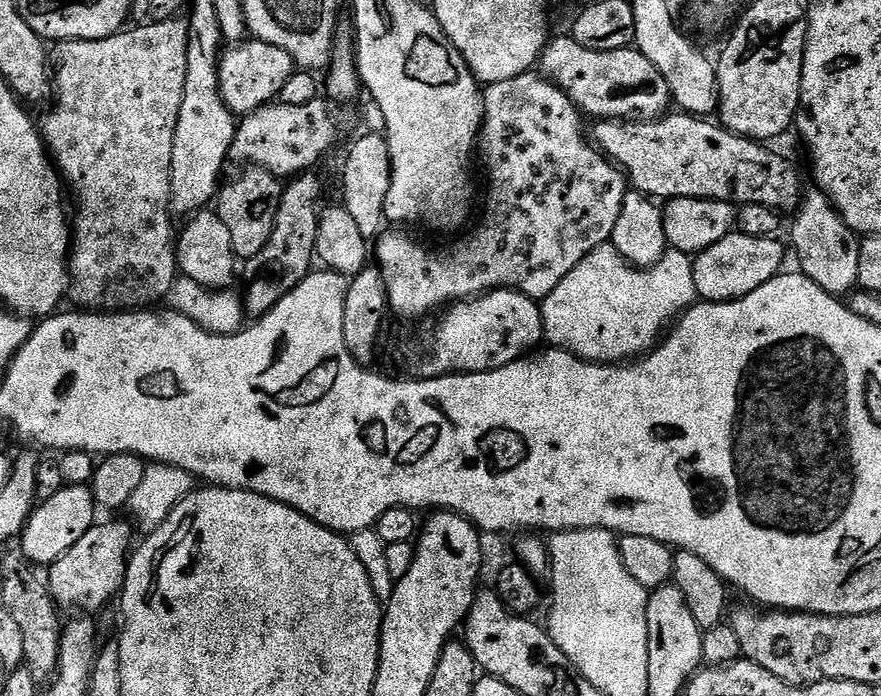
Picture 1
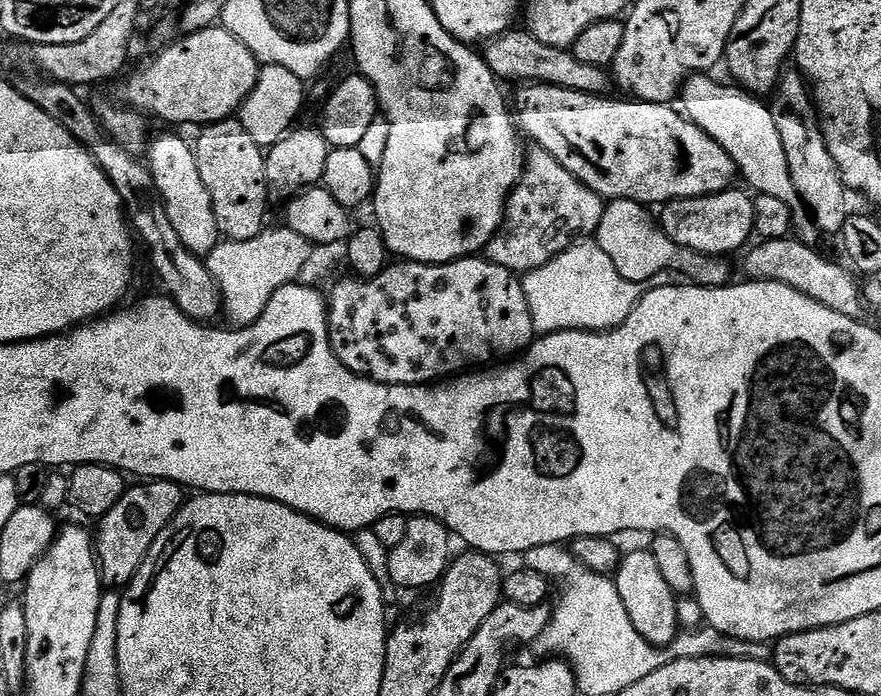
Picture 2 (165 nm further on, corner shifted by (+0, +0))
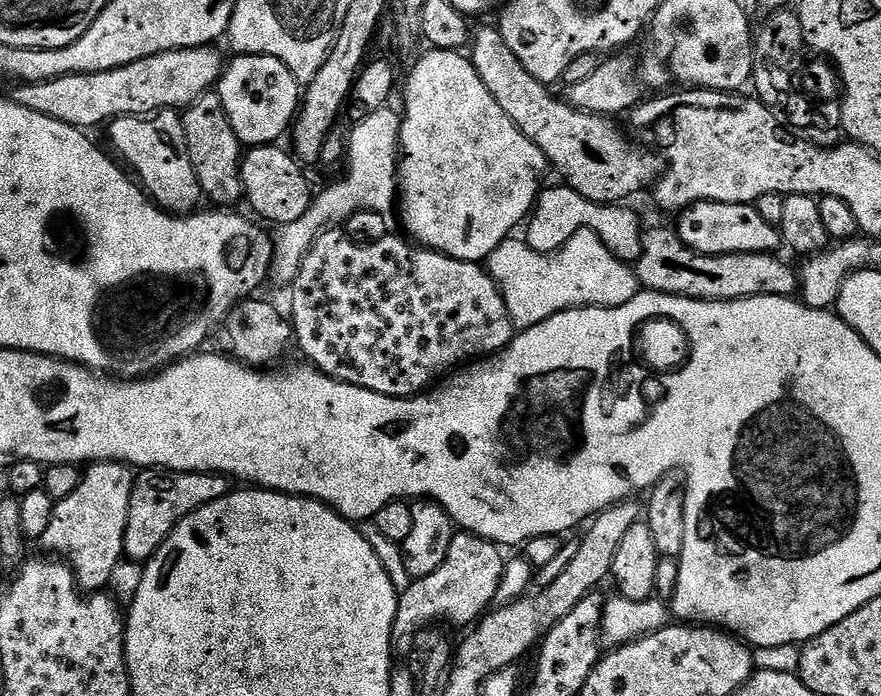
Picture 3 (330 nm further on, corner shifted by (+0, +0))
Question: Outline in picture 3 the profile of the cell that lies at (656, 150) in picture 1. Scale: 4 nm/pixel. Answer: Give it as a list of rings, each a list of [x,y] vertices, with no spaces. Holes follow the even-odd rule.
[[[499,27],[475,29],[470,40],[470,59],[478,70],[478,78],[486,82],[486,90],[494,94],[494,102],[542,150],[553,169],[564,175],[563,183],[601,206],[628,202],[631,196],[653,187],[662,174],[661,159],[645,147],[632,146],[617,130],[615,119],[583,112],[567,99],[552,96],[553,89],[534,78],[522,62],[506,46]]]

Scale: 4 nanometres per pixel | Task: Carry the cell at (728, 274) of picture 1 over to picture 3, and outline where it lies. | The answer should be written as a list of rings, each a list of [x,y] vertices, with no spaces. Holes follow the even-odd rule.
[[[558,184],[552,188],[545,187],[537,197],[536,207],[529,217],[526,242],[536,252],[552,255],[558,252],[580,228],[589,228],[598,234],[598,238],[619,260],[635,262],[642,254],[646,228],[640,225],[639,214],[628,207],[632,206],[625,206],[623,203],[603,206],[595,204],[565,184]]]

